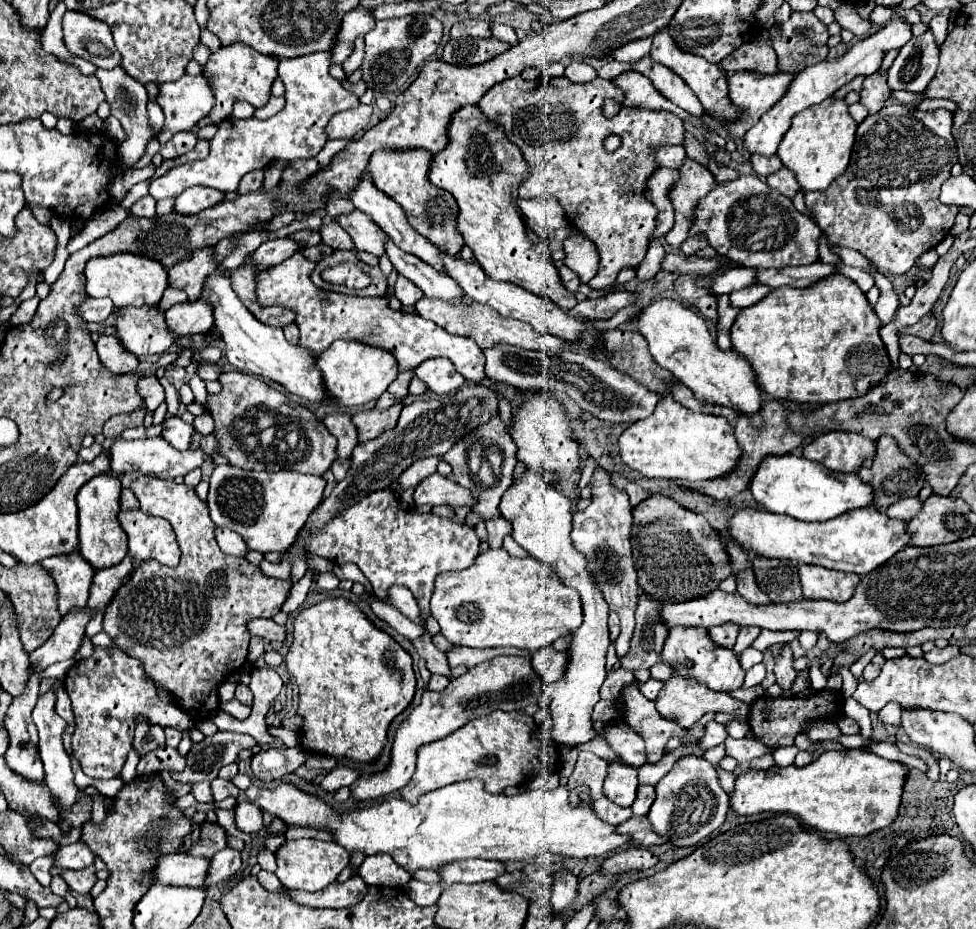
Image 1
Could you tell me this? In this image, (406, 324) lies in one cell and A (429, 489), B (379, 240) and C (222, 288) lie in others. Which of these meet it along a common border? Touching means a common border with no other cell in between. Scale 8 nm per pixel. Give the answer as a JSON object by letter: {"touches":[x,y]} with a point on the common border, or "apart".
{"A":"apart","B":"apart","C":{"touches":[307,350]}}

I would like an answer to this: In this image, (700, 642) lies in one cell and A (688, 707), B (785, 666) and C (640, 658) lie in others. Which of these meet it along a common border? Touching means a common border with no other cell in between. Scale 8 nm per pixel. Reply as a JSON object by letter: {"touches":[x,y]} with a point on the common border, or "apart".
{"A":{"touches":[701,683]},"B":"apart","C":{"touches":[663,646]}}

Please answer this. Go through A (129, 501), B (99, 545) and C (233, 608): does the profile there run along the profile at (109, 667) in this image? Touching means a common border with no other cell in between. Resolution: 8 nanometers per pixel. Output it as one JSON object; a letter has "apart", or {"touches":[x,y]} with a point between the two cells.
{"A":"apart","B":"apart","C":{"touches":[134,658]}}

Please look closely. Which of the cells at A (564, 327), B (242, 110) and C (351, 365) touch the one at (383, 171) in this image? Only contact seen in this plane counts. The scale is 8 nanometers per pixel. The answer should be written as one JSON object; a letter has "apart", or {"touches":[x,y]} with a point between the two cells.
{"A":{"touches":[447,252]},"B":"apart","C":"apart"}

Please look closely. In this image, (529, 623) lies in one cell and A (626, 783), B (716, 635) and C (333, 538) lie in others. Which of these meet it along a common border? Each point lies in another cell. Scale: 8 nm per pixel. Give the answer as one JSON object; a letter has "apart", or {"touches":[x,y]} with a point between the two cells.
{"A":"apart","B":"apart","C":{"touches":[447,572]}}

